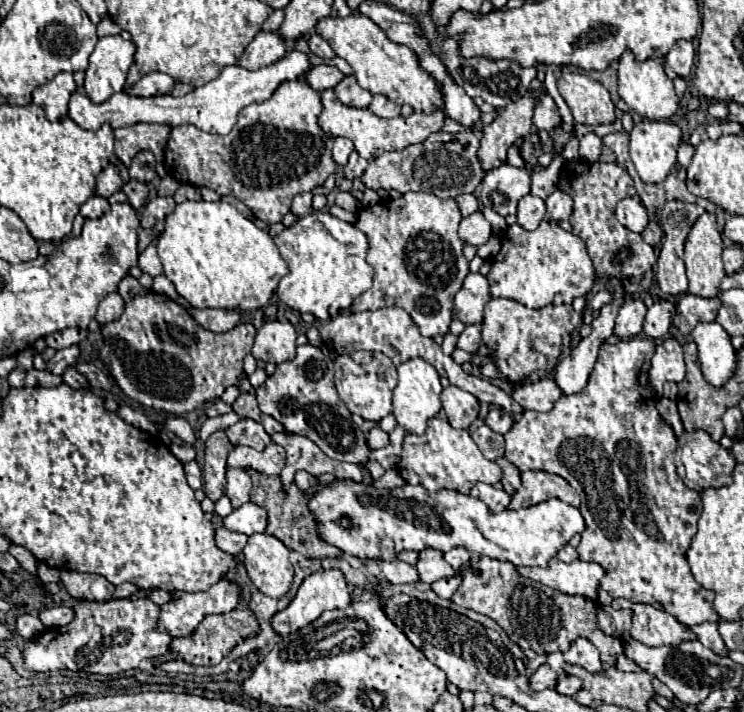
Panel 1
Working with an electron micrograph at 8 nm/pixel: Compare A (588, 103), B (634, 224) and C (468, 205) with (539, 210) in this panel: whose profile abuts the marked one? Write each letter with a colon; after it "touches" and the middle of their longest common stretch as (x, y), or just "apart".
A: apart
B: apart
C: apart

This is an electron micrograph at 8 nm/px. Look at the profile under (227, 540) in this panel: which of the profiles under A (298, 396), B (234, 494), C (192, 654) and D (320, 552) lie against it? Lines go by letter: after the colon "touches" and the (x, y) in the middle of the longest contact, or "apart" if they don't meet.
A: apart
B: apart
C: apart
D: apart

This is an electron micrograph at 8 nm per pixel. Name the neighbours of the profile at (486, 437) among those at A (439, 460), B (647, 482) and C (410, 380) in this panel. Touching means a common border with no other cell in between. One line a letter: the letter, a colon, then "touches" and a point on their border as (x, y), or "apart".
A: touches (479, 449)
B: touches (504, 446)
C: apart

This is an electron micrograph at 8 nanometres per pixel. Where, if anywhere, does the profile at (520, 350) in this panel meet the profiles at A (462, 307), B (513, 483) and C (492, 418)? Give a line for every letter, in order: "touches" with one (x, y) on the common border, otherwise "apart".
A: touches (484, 311)
B: apart
C: apart

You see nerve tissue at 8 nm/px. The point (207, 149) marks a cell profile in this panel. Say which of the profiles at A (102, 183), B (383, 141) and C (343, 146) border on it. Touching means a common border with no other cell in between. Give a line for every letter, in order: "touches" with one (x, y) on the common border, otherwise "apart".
A: apart
B: touches (317, 119)
C: touches (331, 154)

